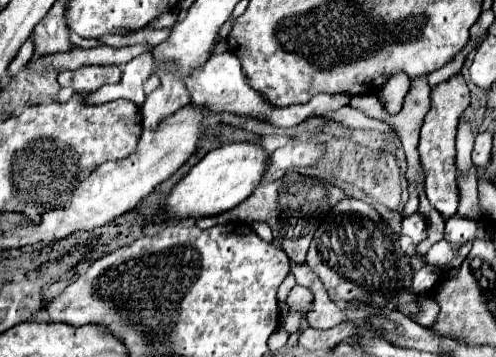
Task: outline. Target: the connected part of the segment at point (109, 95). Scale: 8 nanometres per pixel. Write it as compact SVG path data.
M143 53L125 65L123 77L117 85L103 85L101 89L83 97L83 105L97 105L113 99L129 99L140 108L146 99L143 81L151 75L151 71L153 71L153 57L151 53Z

